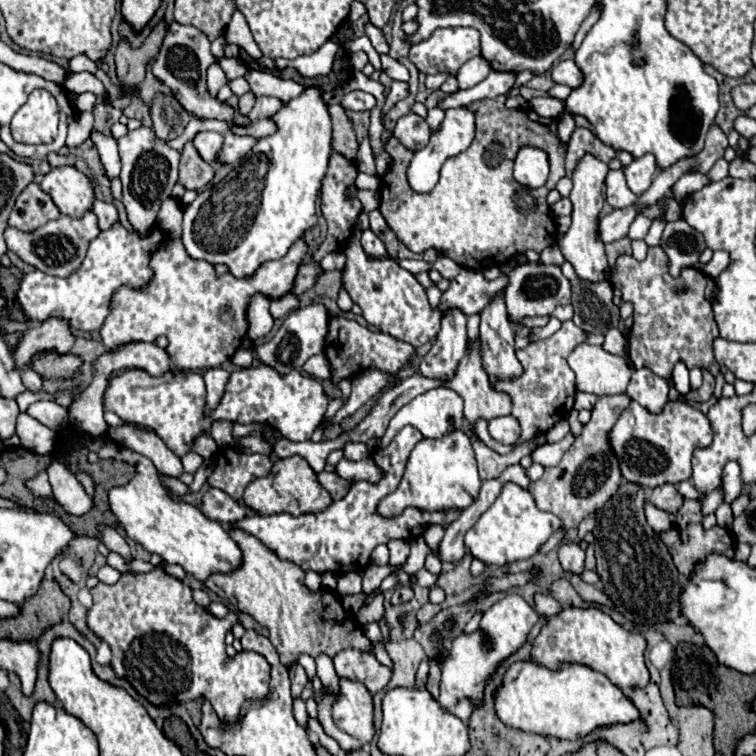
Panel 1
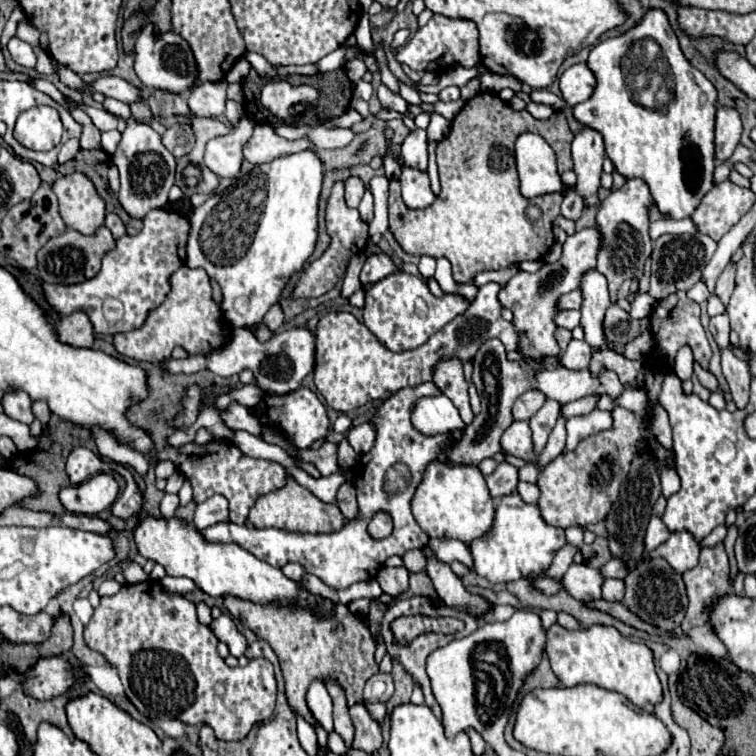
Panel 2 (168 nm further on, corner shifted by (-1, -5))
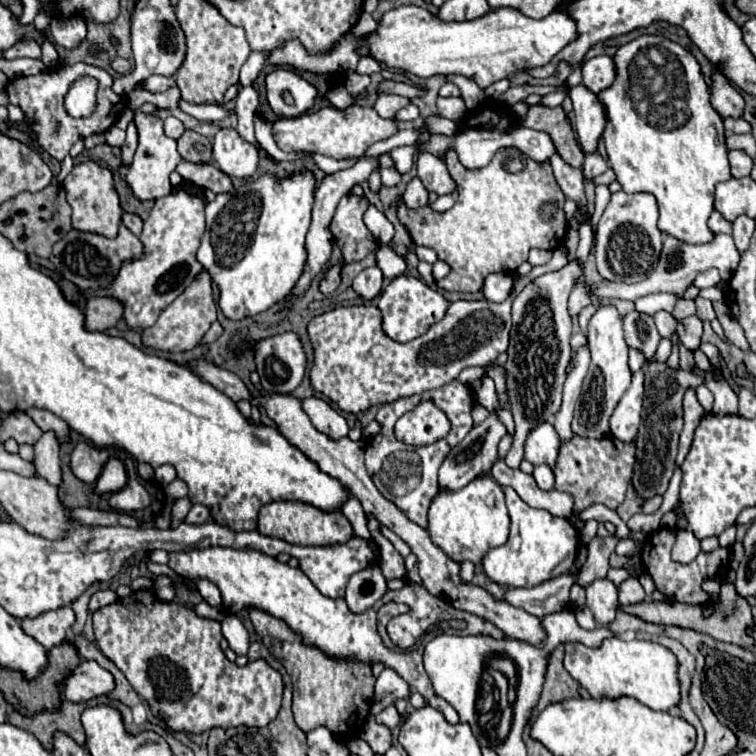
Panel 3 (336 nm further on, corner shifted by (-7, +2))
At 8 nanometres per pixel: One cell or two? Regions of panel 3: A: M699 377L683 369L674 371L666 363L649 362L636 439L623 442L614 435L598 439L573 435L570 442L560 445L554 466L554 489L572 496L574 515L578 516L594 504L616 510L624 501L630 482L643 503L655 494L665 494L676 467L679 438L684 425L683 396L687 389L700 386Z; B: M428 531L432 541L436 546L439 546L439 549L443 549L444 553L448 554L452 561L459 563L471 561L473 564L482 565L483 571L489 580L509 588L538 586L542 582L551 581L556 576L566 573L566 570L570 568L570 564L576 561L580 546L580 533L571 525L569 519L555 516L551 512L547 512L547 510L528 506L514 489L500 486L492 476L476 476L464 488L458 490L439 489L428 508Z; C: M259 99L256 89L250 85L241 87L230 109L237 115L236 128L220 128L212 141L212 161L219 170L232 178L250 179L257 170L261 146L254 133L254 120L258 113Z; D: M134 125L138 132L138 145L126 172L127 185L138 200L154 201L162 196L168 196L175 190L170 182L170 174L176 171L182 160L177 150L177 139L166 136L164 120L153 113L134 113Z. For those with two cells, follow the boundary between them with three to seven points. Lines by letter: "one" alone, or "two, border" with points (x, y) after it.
A: two, border (636, 439), (635, 459), (631, 475), (632, 481)
B: two, border (502, 487), (509, 517), (508, 534), (503, 543), (490, 548), (482, 556), (480, 564)
C: two, border (236, 128), (236, 132), (241, 137), (260, 150)
D: one

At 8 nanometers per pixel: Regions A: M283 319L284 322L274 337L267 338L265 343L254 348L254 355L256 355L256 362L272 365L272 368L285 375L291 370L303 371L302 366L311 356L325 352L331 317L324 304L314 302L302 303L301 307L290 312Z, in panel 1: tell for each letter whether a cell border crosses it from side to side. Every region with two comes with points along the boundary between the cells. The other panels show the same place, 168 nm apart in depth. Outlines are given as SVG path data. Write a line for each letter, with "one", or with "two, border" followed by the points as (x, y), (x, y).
A: one

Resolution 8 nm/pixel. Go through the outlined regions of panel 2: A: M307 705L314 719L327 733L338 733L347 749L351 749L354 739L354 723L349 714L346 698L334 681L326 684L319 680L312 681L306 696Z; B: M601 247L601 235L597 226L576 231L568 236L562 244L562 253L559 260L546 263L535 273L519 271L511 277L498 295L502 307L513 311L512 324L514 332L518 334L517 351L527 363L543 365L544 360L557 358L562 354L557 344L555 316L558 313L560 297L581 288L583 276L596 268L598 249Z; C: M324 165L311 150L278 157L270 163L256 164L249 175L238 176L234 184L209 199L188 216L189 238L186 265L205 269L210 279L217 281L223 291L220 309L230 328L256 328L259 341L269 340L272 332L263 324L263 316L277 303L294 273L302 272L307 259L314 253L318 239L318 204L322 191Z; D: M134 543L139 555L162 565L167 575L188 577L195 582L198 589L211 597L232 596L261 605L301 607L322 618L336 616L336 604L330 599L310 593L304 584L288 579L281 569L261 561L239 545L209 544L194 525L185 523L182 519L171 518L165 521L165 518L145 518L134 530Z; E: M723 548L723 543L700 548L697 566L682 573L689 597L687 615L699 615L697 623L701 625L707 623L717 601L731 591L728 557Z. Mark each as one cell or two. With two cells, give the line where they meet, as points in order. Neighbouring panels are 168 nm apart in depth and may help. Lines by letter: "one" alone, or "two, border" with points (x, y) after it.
A: two, border (326, 684), (326, 690), (332, 701), (331, 714), (334, 731)
B: one
C: one
D: one
E: one

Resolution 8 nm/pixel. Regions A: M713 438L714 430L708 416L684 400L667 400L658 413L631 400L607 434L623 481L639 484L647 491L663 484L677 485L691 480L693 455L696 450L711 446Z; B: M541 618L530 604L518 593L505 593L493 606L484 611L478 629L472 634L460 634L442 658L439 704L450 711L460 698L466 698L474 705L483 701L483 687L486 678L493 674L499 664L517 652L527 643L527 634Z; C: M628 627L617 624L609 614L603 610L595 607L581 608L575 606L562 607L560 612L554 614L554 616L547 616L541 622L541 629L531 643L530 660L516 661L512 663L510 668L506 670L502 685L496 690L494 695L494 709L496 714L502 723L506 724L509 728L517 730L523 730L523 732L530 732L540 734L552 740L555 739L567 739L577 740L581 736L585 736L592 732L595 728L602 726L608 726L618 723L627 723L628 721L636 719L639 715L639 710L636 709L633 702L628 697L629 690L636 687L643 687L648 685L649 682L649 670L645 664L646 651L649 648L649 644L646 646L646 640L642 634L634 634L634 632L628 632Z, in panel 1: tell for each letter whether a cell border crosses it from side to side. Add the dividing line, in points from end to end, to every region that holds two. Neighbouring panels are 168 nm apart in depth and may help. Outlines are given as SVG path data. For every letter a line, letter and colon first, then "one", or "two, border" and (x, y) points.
A: one
B: one
C: two, border (531, 659), (551, 668), (554, 668), (560, 662), (583, 663), (603, 673), (625, 692)

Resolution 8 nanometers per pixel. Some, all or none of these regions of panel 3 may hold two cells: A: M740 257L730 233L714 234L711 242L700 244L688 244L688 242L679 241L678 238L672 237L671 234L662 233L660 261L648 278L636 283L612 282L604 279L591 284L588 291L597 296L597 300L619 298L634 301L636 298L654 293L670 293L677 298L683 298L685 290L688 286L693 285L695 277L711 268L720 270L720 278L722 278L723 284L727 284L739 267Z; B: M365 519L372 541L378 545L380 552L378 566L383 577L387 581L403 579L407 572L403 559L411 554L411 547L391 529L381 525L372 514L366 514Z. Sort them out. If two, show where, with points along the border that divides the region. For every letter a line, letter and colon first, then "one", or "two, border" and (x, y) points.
A: one
B: two, border (381, 525), (379, 529), (381, 533), (403, 558)

